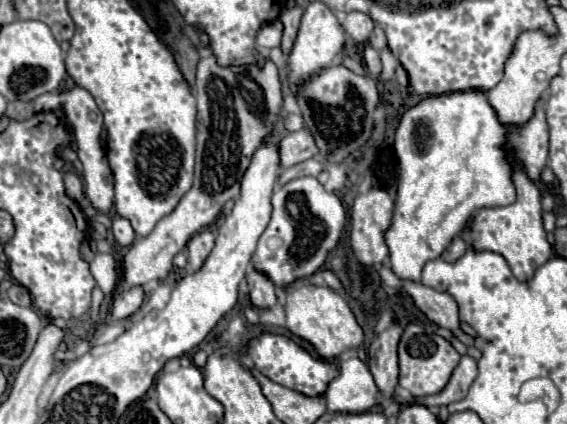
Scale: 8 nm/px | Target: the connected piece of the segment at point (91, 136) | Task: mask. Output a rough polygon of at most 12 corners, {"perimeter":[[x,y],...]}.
{"perimeter":[[74,87],[34,99],[36,111],[64,109],[84,165],[86,197],[114,203],[114,175],[100,135],[102,111]]}

